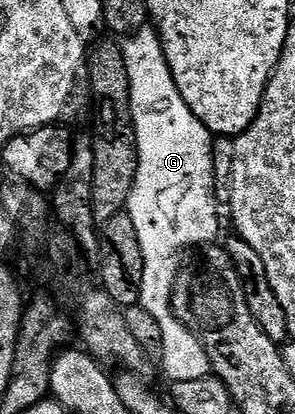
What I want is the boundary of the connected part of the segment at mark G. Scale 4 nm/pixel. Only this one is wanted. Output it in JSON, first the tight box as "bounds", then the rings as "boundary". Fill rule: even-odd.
{"bounds":[122,24,220,382],"boundary":[[[146,24],[135,33],[127,38],[128,42],[123,42],[122,48],[124,58],[126,59],[126,75],[130,75],[130,111],[132,112],[132,122],[134,123],[134,180],[131,189],[127,190],[128,205],[126,212],[130,215],[130,219],[134,219],[134,231],[138,231],[138,247],[142,247],[142,259],[144,260],[144,274],[142,275],[142,287],[140,288],[140,304],[141,310],[145,309],[150,316],[156,320],[156,329],[160,332],[160,345],[164,348],[164,357],[168,360],[168,378],[169,382],[185,381],[186,379],[202,379],[209,376],[210,366],[208,356],[202,347],[202,343],[198,343],[198,339],[192,334],[191,329],[187,329],[181,321],[177,321],[172,314],[172,288],[176,282],[176,270],[178,268],[179,258],[185,251],[195,250],[197,247],[203,247],[217,240],[216,236],[220,233],[220,217],[216,214],[216,165],[212,162],[212,141],[214,142],[213,134],[208,132],[208,128],[203,125],[194,115],[194,111],[190,111],[190,107],[186,107],[186,99],[182,99],[182,95],[178,91],[178,87],[174,83],[174,75],[170,71],[170,67],[166,63],[166,55],[164,48],[160,42],[160,35],[156,32],[151,24]]]}

